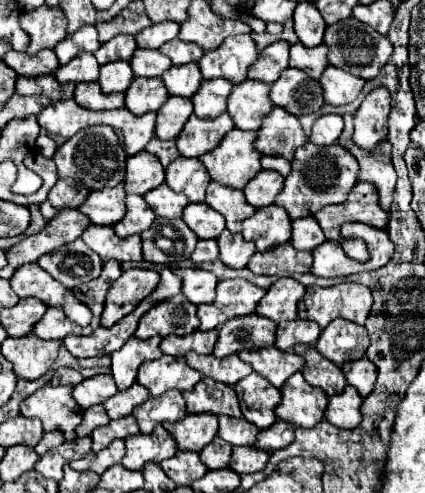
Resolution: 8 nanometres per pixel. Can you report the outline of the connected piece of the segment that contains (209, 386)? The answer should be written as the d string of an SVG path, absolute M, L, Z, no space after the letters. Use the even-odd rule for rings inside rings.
M202 378L196 388L182 394L188 406L188 412L210 412L210 414L224 414L224 416L242 416L240 414L240 402L236 398L236 392L232 386L216 382L212 378Z

